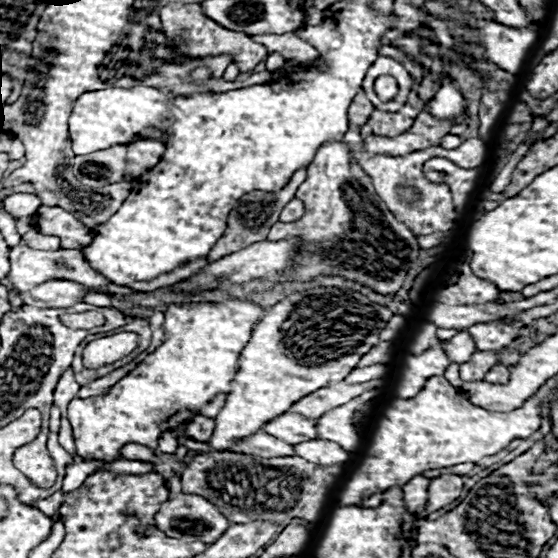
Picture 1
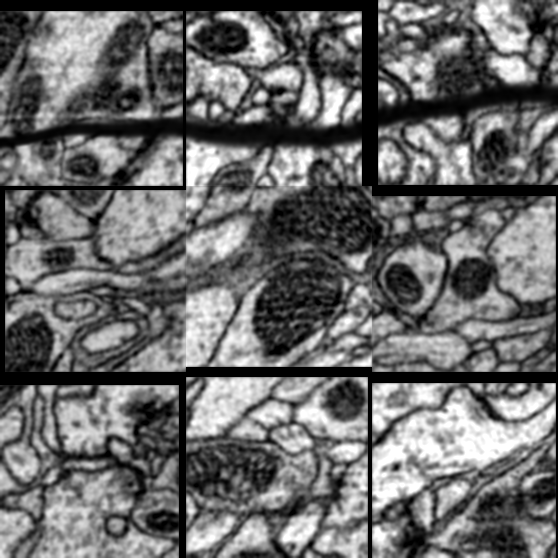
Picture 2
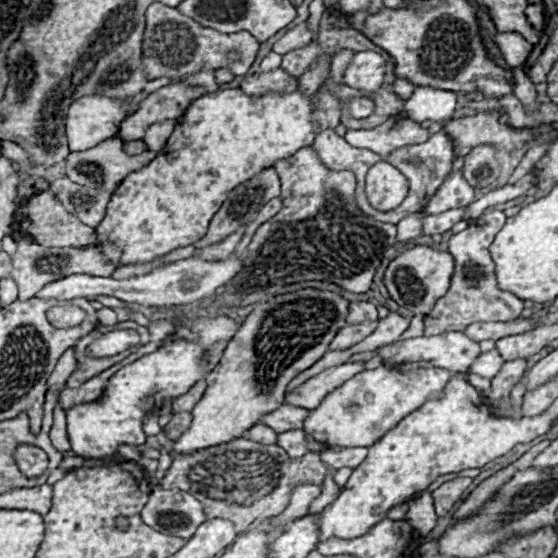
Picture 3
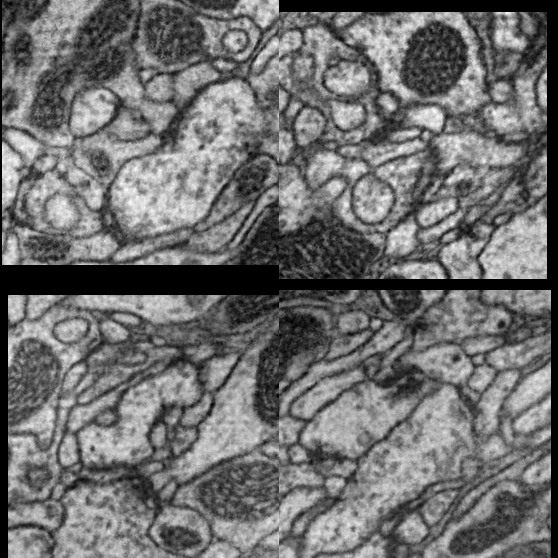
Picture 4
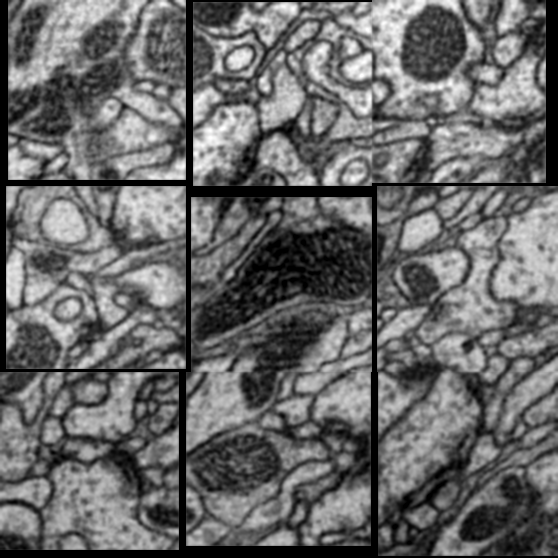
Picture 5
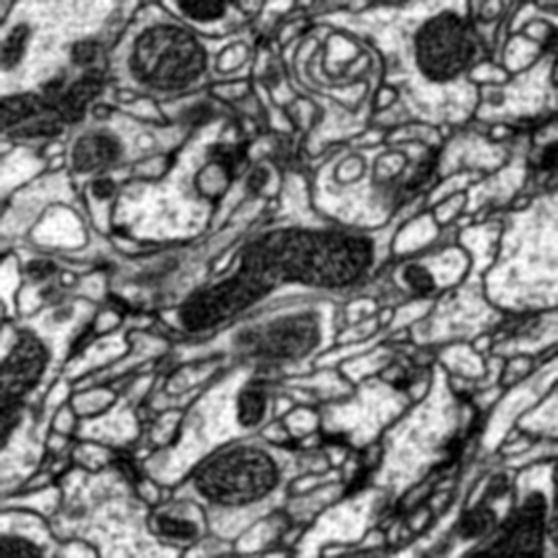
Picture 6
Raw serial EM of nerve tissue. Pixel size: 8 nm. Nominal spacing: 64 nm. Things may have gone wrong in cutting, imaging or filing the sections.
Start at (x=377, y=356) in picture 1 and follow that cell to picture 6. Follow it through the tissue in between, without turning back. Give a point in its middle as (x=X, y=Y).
(x=365, y=329)

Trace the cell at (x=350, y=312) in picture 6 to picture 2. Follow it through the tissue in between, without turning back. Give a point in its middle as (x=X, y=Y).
(x=361, y=294)

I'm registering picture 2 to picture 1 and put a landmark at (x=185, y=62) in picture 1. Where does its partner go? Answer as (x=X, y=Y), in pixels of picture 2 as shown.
(x=177, y=94)

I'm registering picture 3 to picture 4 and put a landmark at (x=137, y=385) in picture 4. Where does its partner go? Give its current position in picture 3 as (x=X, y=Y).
(x=130, y=370)

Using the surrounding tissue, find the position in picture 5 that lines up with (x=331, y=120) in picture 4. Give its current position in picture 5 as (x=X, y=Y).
(x=350, y=111)

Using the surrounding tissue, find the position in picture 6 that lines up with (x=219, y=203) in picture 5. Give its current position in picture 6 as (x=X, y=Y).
(x=215, y=192)

